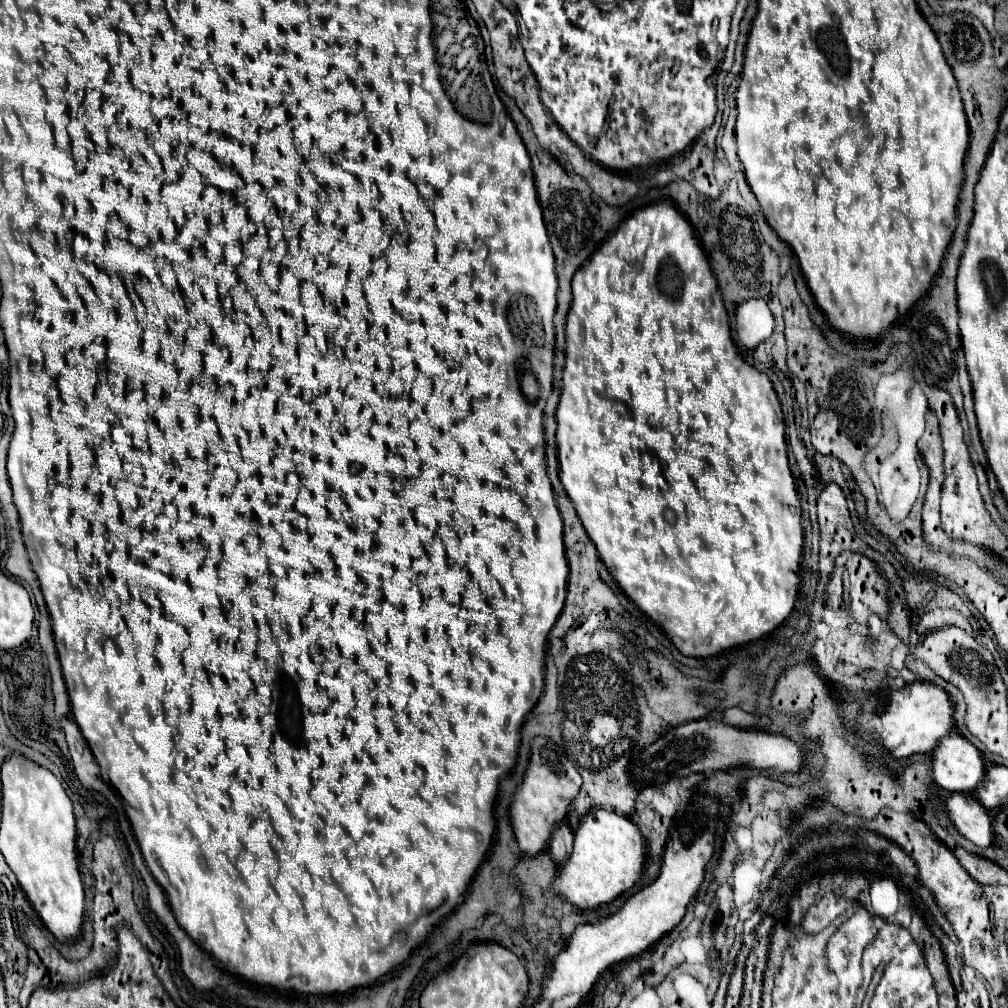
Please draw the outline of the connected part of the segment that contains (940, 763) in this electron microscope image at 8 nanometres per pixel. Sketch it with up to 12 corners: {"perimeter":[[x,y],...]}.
{"perimeter":[[960,734],[932,752],[932,778],[946,792],[972,792],[980,752]]}

